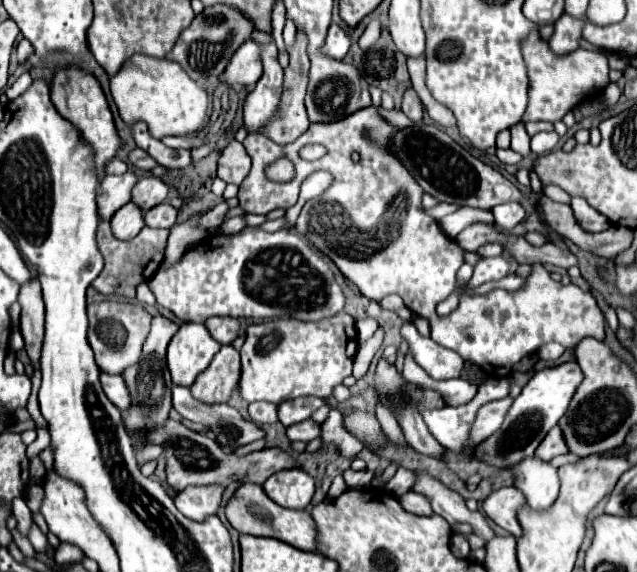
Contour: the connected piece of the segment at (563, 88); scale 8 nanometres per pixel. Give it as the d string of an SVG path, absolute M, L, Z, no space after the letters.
M534 32L524 42L522 52L526 58L528 78L530 78L528 108L526 108L522 122L547 121L555 123L561 120L566 112L570 112L574 106L578 106L586 96L600 94L610 84L608 58L604 52L578 48L578 50L574 50L574 54L556 56L556 54L552 54L548 42L542 42L538 38L538 32Z

